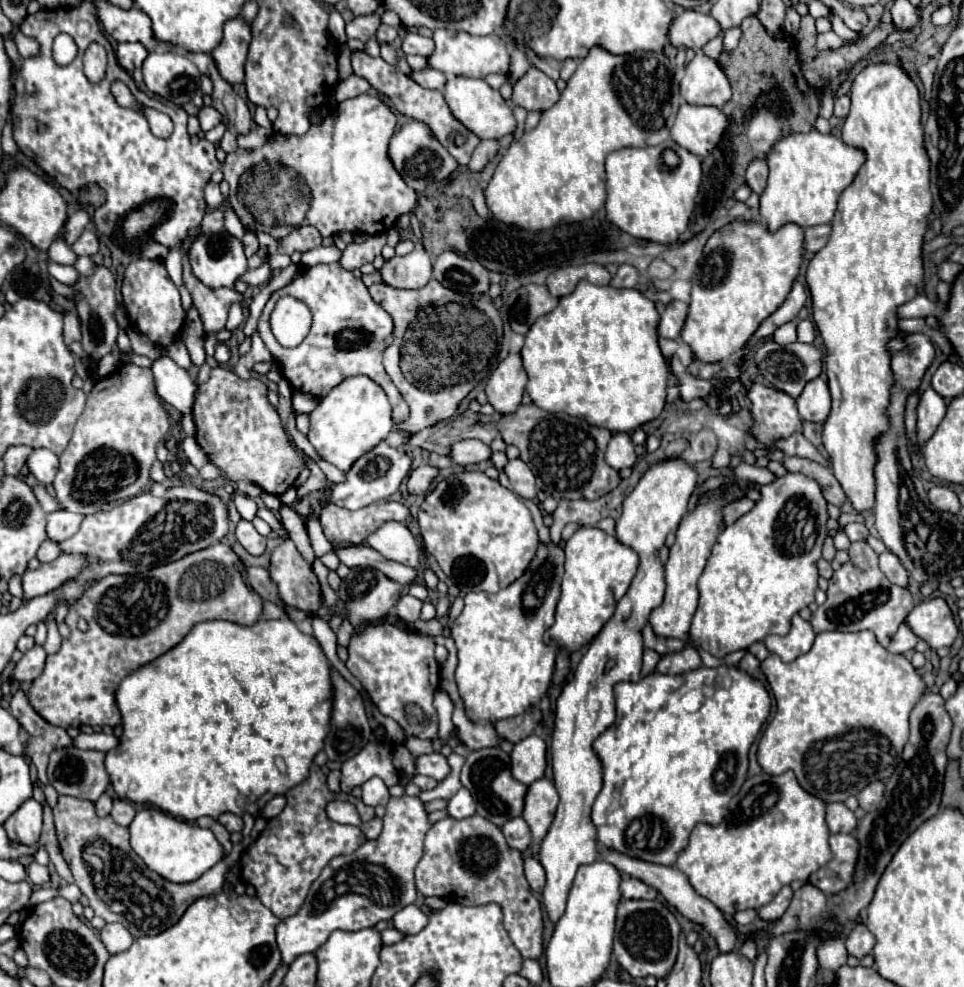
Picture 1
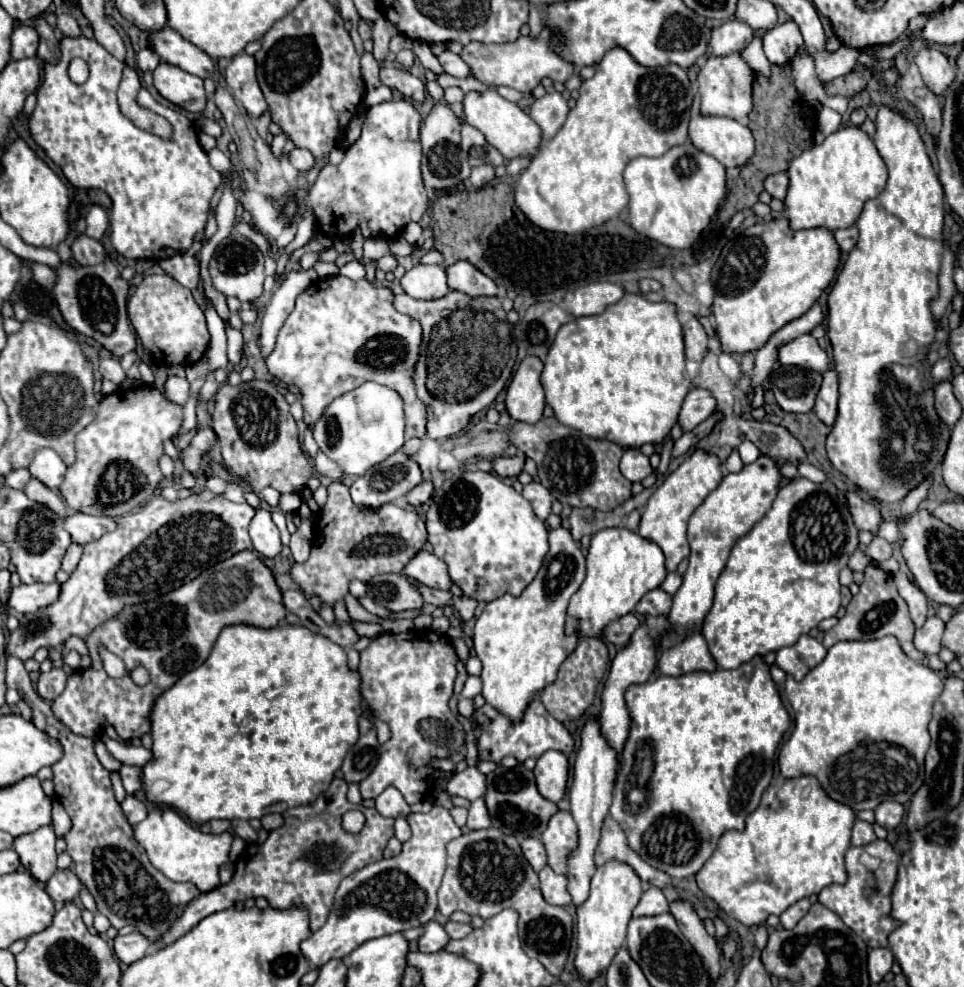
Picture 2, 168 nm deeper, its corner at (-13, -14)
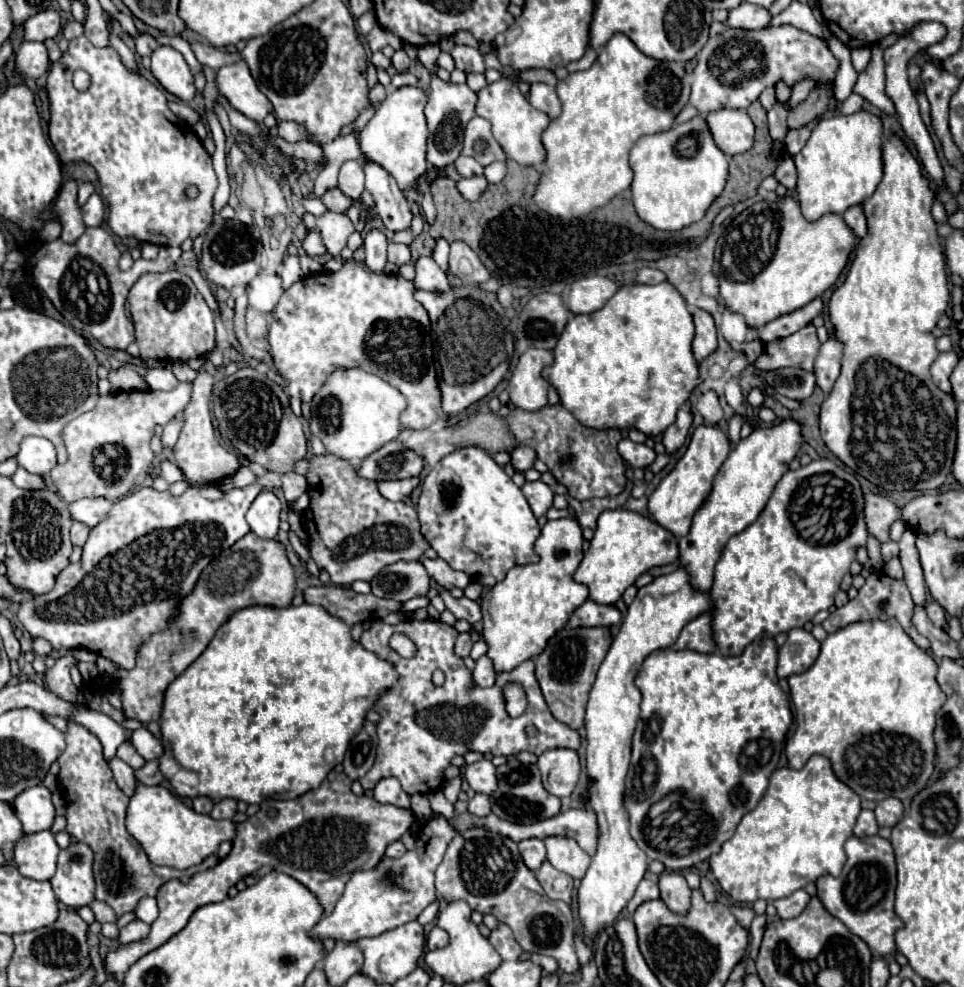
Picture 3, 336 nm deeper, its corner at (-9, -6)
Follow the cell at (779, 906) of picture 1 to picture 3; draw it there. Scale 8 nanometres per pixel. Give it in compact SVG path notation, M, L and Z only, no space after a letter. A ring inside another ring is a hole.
M801 888L801 890L793 892L787 898L773 900L773 906L777 908L777 914L781 918L795 918L795 916L799 916L805 910L805 906L809 904L809 900L811 900L811 896L805 892L805 888Z

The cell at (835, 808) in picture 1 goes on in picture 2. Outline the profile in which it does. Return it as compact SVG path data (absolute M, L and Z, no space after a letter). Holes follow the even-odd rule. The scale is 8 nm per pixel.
M855 820L853 824L853 836L851 836L851 846L865 846L869 842L873 842L877 836L873 832L873 826L869 822L863 820Z

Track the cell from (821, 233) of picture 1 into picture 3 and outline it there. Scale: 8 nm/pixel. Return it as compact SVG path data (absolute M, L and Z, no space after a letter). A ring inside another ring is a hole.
M851 206L843 214L843 218L849 224L849 228L855 232L857 238L863 238L867 234L867 218L863 216L863 206Z

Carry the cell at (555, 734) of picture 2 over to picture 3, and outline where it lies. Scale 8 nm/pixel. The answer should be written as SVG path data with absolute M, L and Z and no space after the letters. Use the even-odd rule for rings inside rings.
M373 620L371 628L363 632L361 644L367 650L375 652L379 658L383 658L387 662L393 662L397 666L397 672L399 672L397 686L393 690L387 690L379 698L379 702L375 704L375 710L381 714L381 722L377 724L379 742L373 768L359 780L365 790L375 788L375 784L385 776L395 776L401 782L401 786L407 794L417 794L417 792L431 794L437 788L441 788L441 784L445 782L443 772L445 772L447 766L451 766L451 758L453 756L463 756L471 750L481 752L481 754L491 752L493 756L517 756L519 752L527 750L527 752L533 752L535 756L541 756L543 752L553 750L553 748L571 748L571 750L579 748L579 744L581 744L579 734L575 730L571 730L569 726L565 726L563 722L555 720L553 714L549 712L545 700L543 700L541 688L537 684L537 678L535 678L535 662L533 662L535 658L525 660L523 664L519 664L519 668L515 668L511 672L497 672L495 686L493 688L481 688L481 686L475 686L473 674L463 664L463 658L455 656L455 652L453 652L457 636L459 636L459 632L453 626L449 626L445 622L439 622L439 620L405 620L405 622L399 622L395 626L385 624L381 620ZM395 632L405 632L407 636L411 636L415 640L417 650L419 650L417 656L403 658L395 650L391 650L389 638ZM435 670L441 670L445 674L443 686L435 686L433 680L431 680ZM507 680L519 680L525 686L525 692L529 696L529 706L519 718L507 716L505 704L501 702L501 688L507 684ZM529 724L537 726L537 730L539 730L537 736L527 736L525 734L525 726L529 726Z

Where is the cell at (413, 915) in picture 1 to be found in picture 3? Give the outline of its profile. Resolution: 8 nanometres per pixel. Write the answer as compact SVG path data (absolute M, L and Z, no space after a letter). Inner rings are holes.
M435 926L429 934L427 934L427 948L429 950L437 950L437 948L445 948L449 944L449 936L445 930L441 930L439 926Z

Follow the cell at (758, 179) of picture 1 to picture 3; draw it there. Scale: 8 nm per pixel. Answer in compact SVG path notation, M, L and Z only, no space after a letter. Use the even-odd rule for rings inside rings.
M783 158L779 162L779 166L775 168L773 176L779 180L779 184L783 184L787 190L795 190L797 184L797 172L795 172L795 162L791 158Z

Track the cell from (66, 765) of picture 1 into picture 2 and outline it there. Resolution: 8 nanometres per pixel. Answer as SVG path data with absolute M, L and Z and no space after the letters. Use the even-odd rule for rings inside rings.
M121 766L117 770L117 774L121 776L121 782L123 782L127 794L135 794L135 792L141 790L141 782L139 782L141 768L137 768L137 766Z

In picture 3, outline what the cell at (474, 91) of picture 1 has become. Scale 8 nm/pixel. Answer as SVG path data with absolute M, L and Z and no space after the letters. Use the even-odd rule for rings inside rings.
M501 78L493 84L487 84L483 90L477 92L477 116L485 118L493 126L493 136L501 144L507 158L519 162L521 166L539 166L545 160L545 148L541 142L543 130L549 126L551 118L533 108L529 100L519 92L517 84L513 84L509 78Z

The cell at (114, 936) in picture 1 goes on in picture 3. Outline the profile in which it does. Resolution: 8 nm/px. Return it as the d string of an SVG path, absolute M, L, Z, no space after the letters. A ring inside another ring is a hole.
M133 920L131 924L127 924L125 928L121 928L121 934L119 934L119 944L131 944L131 942L137 942L137 940L143 940L147 936L147 932L151 930L149 924L141 922L141 920Z

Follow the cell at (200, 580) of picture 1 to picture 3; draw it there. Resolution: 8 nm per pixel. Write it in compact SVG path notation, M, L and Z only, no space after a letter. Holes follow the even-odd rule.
M253 532L245 534L203 570L195 590L181 602L171 628L153 634L151 640L139 648L137 666L133 670L117 668L111 682L121 690L125 716L141 720L143 724L159 720L167 686L207 648L217 628L225 624L233 612L255 604L283 608L291 604L293 594L295 572L287 560L285 546L277 540L259 540Z

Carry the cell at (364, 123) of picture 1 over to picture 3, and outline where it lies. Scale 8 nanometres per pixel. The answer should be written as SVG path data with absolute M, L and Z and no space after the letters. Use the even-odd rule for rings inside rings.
M417 86L395 88L381 102L375 116L367 122L367 126L359 134L359 146L363 156L381 164L399 184L401 190L415 188L417 178L427 170L427 122L423 108L427 104L425 90Z

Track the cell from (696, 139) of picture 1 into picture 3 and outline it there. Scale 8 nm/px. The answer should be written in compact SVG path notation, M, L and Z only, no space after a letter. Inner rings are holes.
M717 110L707 116L715 144L729 156L743 154L753 146L755 126L743 110Z

